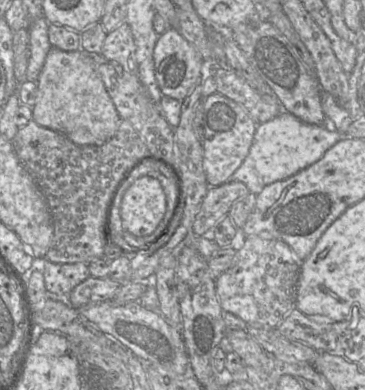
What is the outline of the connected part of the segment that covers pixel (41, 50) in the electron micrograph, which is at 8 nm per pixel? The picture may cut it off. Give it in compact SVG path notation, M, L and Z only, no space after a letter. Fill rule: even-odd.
M40 16L30 25L30 56L26 71L27 80L37 82L46 56L52 48L48 38L49 24L44 16Z

